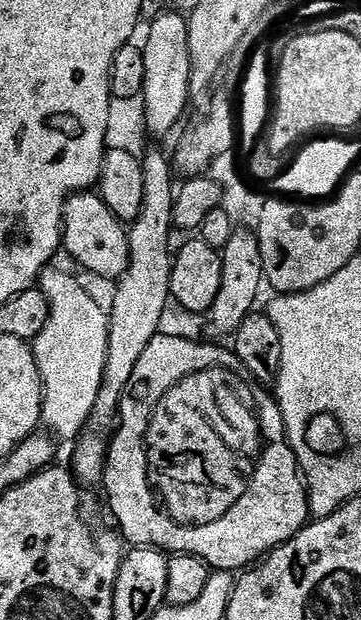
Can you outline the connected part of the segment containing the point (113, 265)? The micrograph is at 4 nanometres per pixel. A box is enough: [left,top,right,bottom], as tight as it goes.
[63,193,129,281]

